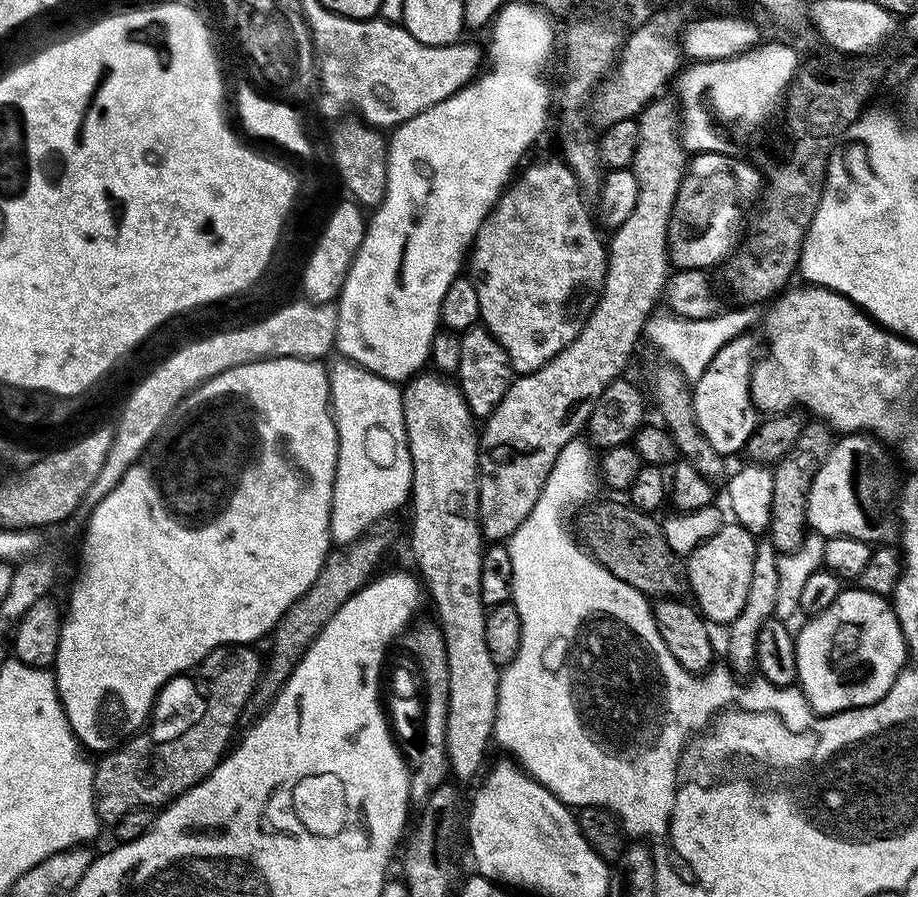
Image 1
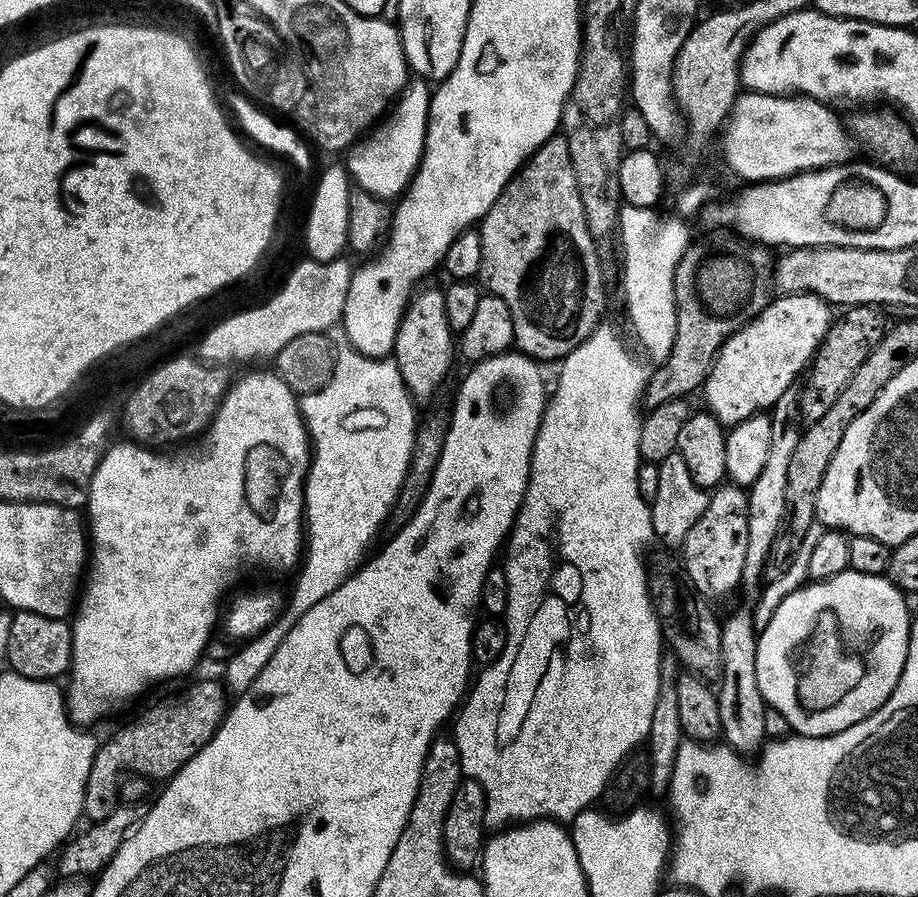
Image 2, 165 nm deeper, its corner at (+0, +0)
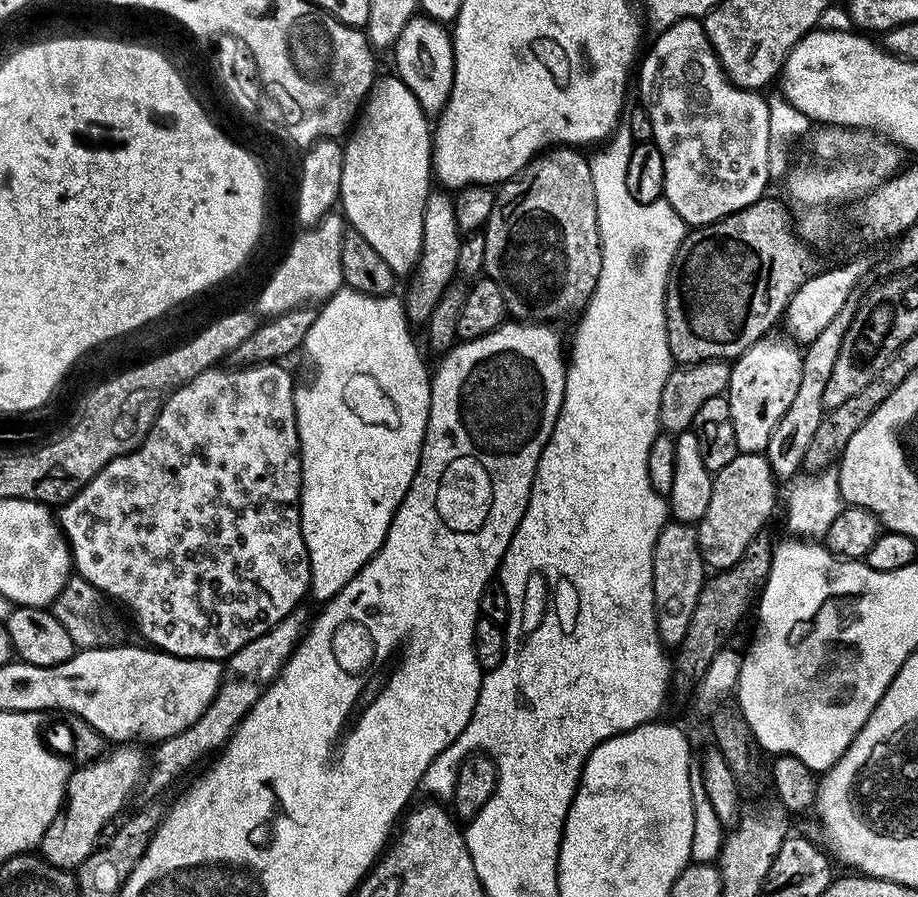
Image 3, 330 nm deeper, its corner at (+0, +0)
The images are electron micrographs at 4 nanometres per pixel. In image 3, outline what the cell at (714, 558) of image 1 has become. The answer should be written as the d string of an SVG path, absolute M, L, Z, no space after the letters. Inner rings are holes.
M741 452L734 458L734 462L729 462L727 466L722 466L722 470L714 473L712 477L712 489L710 490L710 506L706 506L706 514L702 514L700 523L695 525L700 553L702 554L705 565L709 569L723 570L734 566L742 558L742 554L746 554L746 546L750 546L750 542L754 542L754 538L765 531L764 523L771 518L772 511L776 508L776 487L778 487L778 481L775 474L770 470L770 462L768 461L767 455L758 452Z

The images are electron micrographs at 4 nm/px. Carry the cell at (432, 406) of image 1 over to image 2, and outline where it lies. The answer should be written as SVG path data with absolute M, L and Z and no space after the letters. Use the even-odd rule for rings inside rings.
M421 287L408 301L391 351L398 366L398 374L402 374L402 382L416 402L430 399L443 386L452 368L452 352L454 356L454 334L446 322L443 291L439 287L427 287Z

